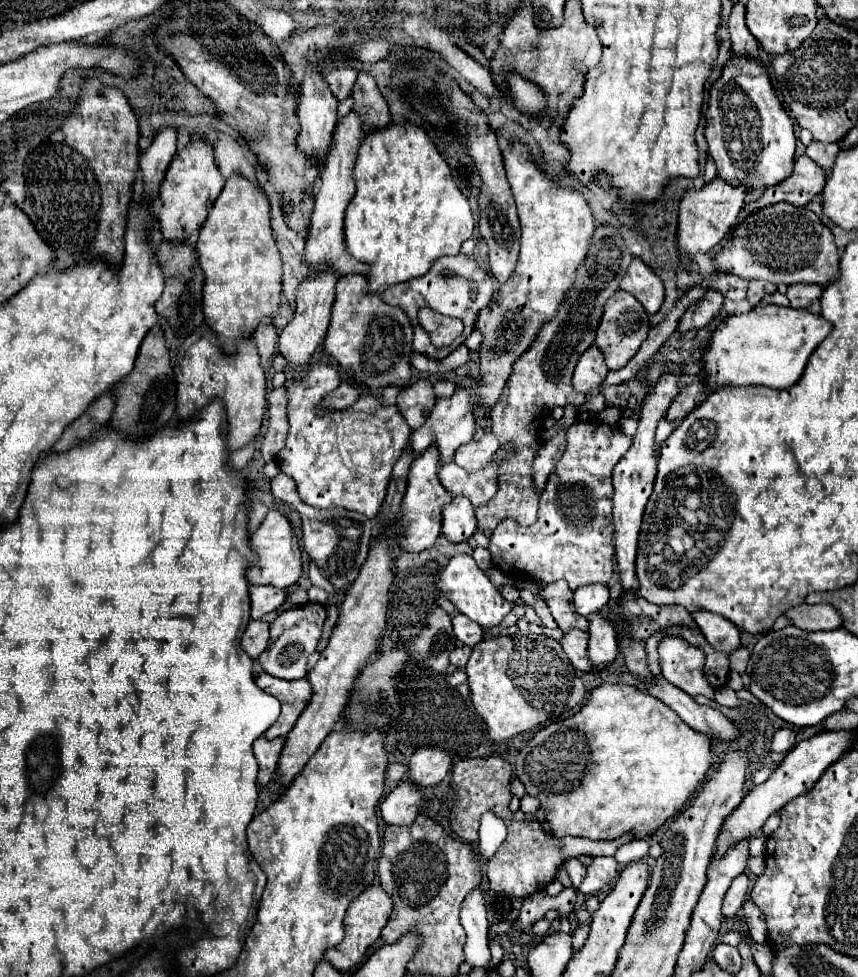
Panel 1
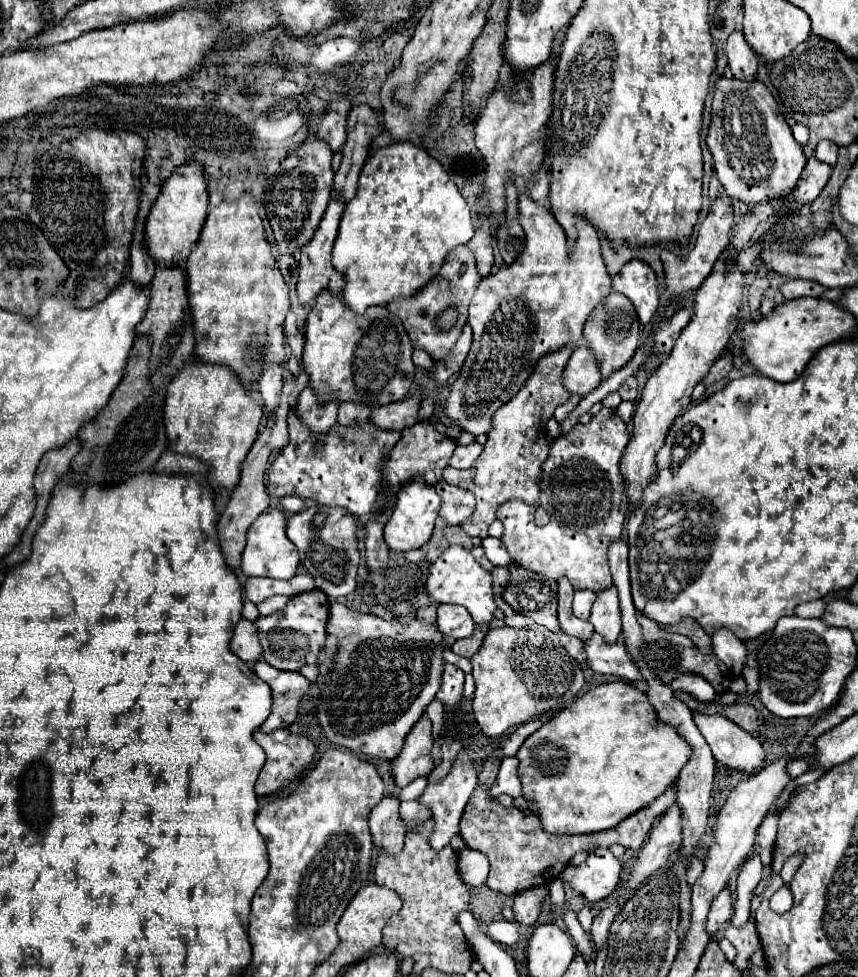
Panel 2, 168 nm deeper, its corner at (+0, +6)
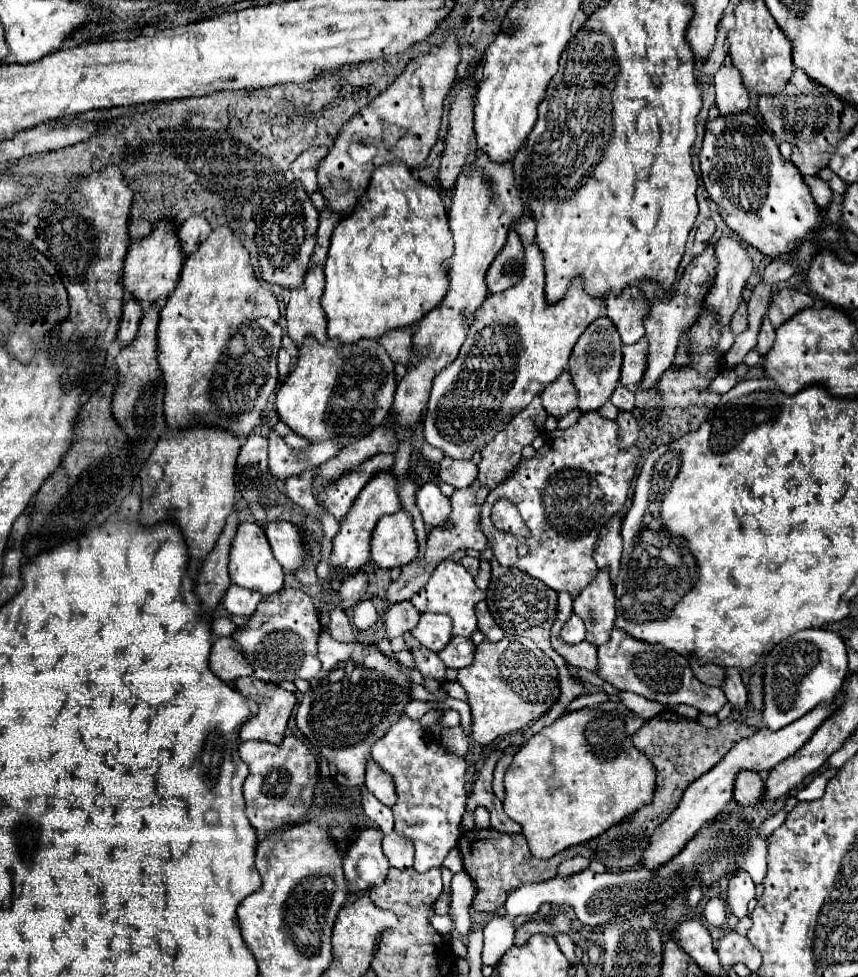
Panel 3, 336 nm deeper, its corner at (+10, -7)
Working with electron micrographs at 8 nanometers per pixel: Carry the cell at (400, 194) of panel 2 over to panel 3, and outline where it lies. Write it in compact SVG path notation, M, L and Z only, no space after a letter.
M387 163L375 169L353 213L343 217L331 235L331 247L325 259L323 293L323 309L329 319L327 335L337 337L343 343L355 343L363 337L375 339L389 329L419 323L447 293L449 283L443 269L451 255L453 239L439 191L411 177L411 171L403 167L403 163Z

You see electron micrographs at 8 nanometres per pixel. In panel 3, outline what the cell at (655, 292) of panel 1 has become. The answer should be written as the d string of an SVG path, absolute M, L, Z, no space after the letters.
M637 285L625 287L619 295L609 291L605 305L607 317L617 325L623 343L637 343L645 335L643 319L649 313L649 303Z

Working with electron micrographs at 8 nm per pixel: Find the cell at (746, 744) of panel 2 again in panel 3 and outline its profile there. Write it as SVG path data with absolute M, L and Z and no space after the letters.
M739 771L733 787L733 799L737 799L743 805L755 805L759 797L763 795L763 781L753 771Z

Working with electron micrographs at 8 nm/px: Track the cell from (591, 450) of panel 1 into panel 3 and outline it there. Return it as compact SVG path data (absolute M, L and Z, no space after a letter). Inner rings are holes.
M597 411L583 413L573 427L565 429L563 437L549 439L535 453L533 459L529 459L529 461L523 459L519 463L519 467L513 471L511 479L507 479L495 491L489 493L487 503L483 505L481 529L487 537L487 541L493 545L495 559L503 567L519 567L519 571L543 581L553 591L567 591L575 599L575 595L579 595L579 591L583 591L583 587L587 587L587 583L591 583L591 579L595 579L595 573L599 571L595 561L593 561L593 549L595 549L599 531L603 525L609 523L609 519L613 515L617 515L623 509L631 481L635 477L637 461L639 461L639 449L637 447L631 447L627 451L619 449L615 421L603 419ZM501 497L509 499L519 509L523 521L531 529L531 539L523 539L519 535L499 531L491 523L491 507ZM519 545L527 545L529 553L525 557L521 557L517 553Z

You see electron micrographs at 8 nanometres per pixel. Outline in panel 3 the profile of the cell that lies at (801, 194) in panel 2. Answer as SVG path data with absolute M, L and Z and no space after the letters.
M809 175L809 177L805 177L805 185L809 187L811 197L813 197L813 201L815 201L819 207L827 207L827 205L831 203L833 191L829 189L829 185L827 185L821 177Z

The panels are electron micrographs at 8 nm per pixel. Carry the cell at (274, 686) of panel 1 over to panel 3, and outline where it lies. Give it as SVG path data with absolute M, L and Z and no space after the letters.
M253 677L235 679L233 685L235 685L235 689L237 689L241 695L245 695L245 697L249 697L249 699L255 699L255 701L259 703L259 713L241 727L241 733L239 733L241 741L251 741L251 739L255 739L255 741L279 743L279 741L283 739L283 733L285 733L289 715L291 715L295 703L297 703L295 695L289 693L289 691L285 691L283 687L275 685L275 683L263 683L263 681L253 679Z

